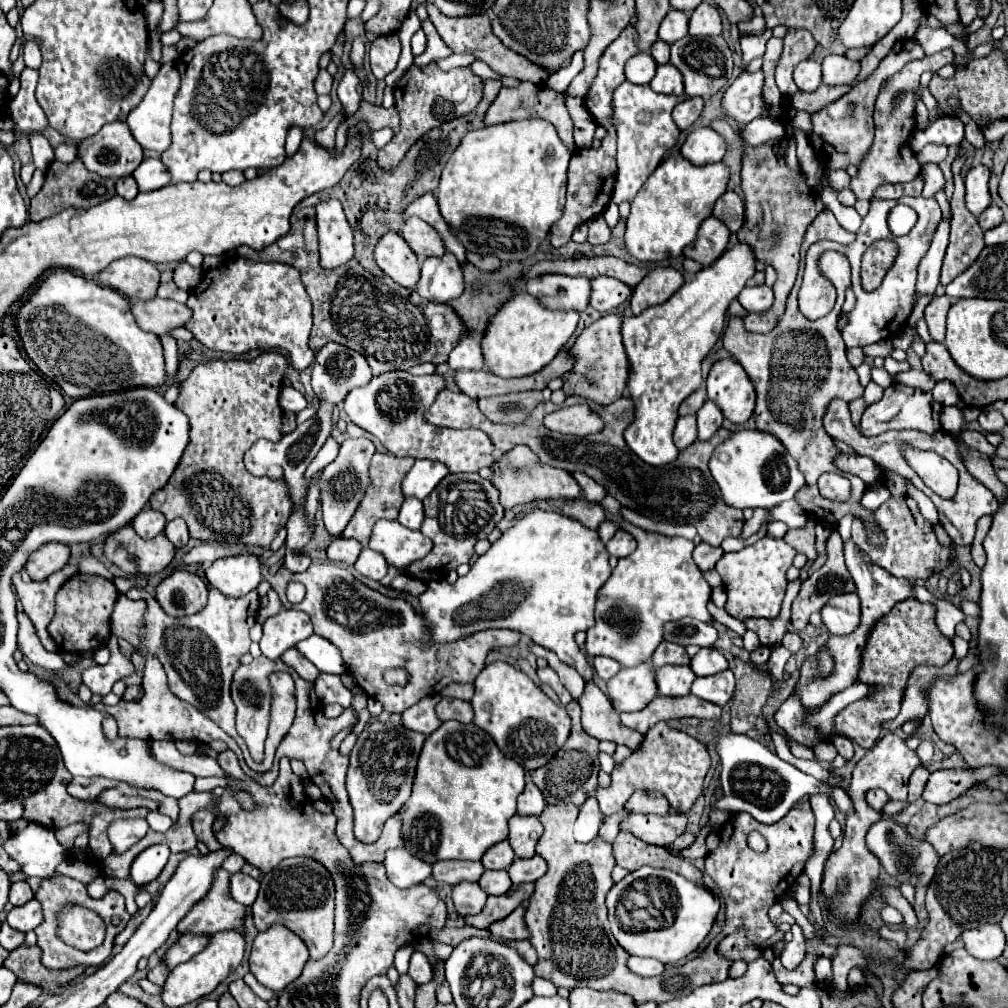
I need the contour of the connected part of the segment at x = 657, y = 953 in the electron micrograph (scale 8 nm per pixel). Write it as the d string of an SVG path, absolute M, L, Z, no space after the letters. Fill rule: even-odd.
M644 866L636 872L630 872L620 884L614 886L614 890L618 894L618 888L622 892L622 890L636 886L638 882L650 884L648 888L644 886L642 892L650 894L652 906L664 906L666 936L640 936L640 940L622 940L622 936L616 936L616 940L624 950L628 950L628 954L636 954L636 956L630 956L630 960L628 960L628 968L632 972L636 972L640 976L660 976L666 968L664 964L678 962L678 960L686 958L704 942L704 938L708 936L708 932L710 932L710 928L718 916L720 900L712 890L704 888L702 884L694 884L694 882L686 880L684 876L672 872L672 870L662 870L662 868L652 868L652 866ZM648 880L652 880L654 886ZM638 956L648 956L648 958L638 958ZM654 958L660 962L656 962Z

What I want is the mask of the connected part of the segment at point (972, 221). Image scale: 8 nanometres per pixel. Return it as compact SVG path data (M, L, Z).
M958 176L954 180L958 186L952 196L952 230L950 244L942 264L940 284L952 282L956 274L962 274L970 262L974 262L984 248L984 230L978 226L978 220L964 206L964 180Z

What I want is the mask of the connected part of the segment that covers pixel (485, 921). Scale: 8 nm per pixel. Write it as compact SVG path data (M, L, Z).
M520 884L520 886L512 886L508 890L508 894L504 896L488 896L486 906L482 908L480 914L476 916L466 916L466 924L474 926L474 928L484 928L488 930L488 926L492 922L498 922L502 918L506 918L514 908L518 908L524 900L528 900L534 892L534 884Z

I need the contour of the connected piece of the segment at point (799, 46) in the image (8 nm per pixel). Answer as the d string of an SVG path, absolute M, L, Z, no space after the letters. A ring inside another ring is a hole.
M792 28L792 34L788 34L784 38L784 52L782 52L782 56L778 60L778 66L776 66L776 86L780 88L780 92L786 98L792 98L798 92L798 86L792 80L794 68L802 60L810 58L814 48L816 48L816 42L814 42L812 34L808 30L802 30L802 28Z

